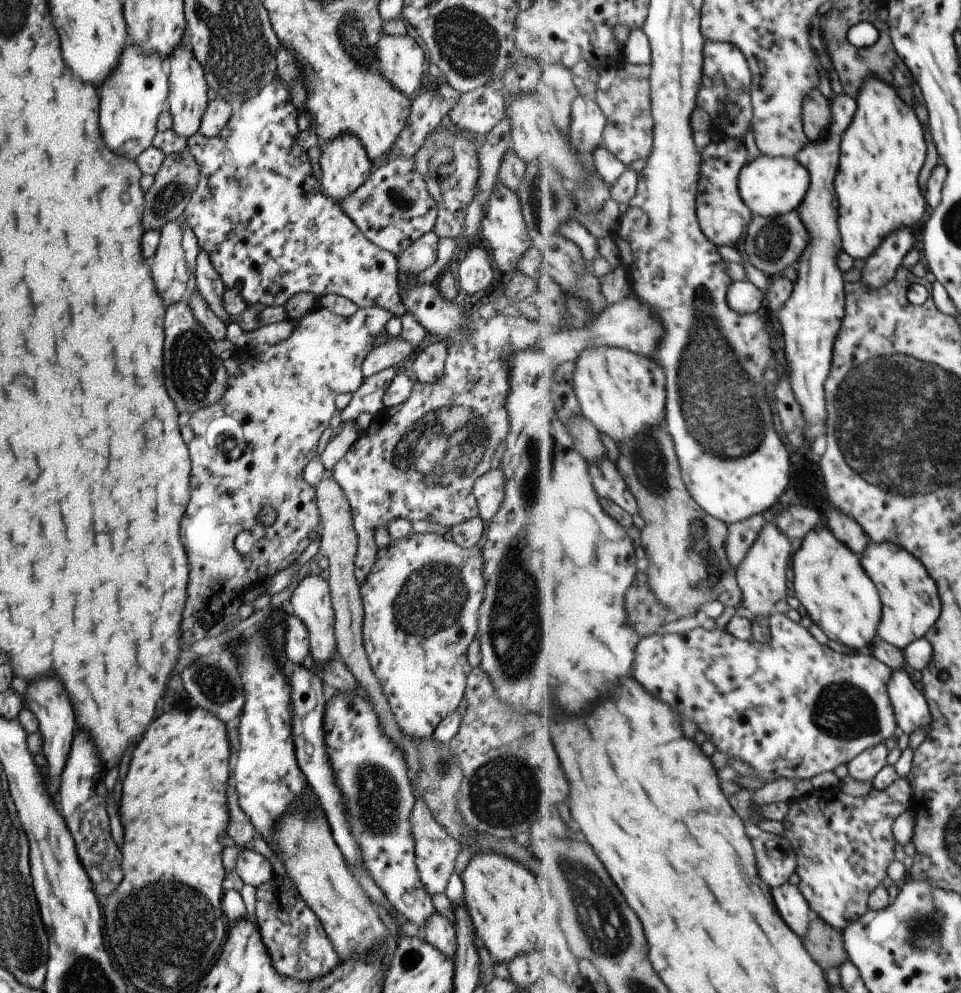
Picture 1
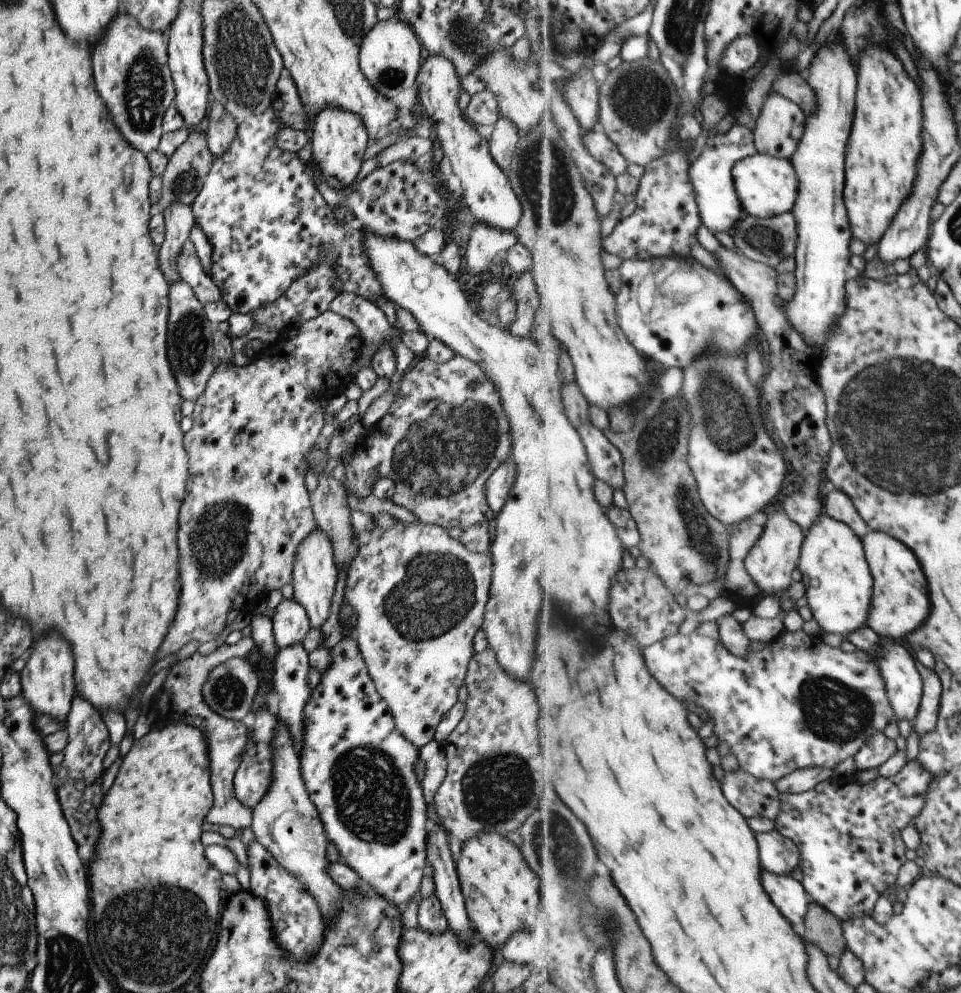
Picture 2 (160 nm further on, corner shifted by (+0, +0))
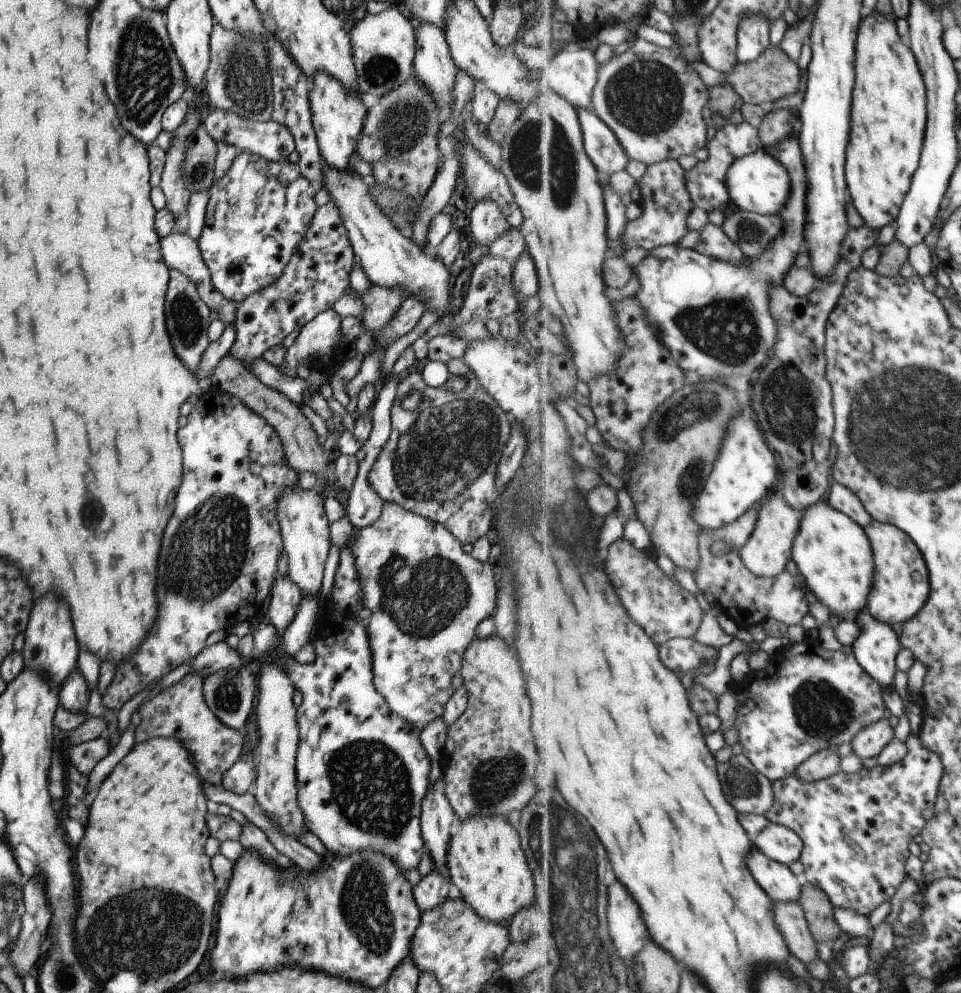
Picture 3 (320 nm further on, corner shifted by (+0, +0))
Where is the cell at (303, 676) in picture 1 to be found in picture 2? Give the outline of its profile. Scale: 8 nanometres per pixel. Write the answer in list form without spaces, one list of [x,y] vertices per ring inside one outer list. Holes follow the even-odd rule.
[[[300,642],[277,650],[274,658],[272,676],[273,690],[277,696],[277,718],[288,728],[297,751],[299,751],[302,746],[302,708],[311,690],[311,688],[307,686],[306,680],[309,668],[308,652],[303,649]]]

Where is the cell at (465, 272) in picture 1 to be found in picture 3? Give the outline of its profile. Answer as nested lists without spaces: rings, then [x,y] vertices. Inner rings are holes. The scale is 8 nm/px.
[[[483,199],[477,201],[469,213],[469,232],[477,244],[488,246],[497,238],[497,235],[504,233],[509,226],[499,207],[493,202]]]

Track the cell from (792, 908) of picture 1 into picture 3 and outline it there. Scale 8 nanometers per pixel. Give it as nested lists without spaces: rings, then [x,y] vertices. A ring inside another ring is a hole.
[[[756,844],[749,853],[749,870],[753,870],[753,876],[765,886],[773,902],[800,900],[802,877],[793,874],[788,865],[771,860]]]

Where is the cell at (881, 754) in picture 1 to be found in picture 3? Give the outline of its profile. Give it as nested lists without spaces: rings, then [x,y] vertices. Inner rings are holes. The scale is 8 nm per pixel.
[[[887,716],[872,725],[866,726],[851,742],[853,752],[859,758],[873,758],[881,754],[881,751],[896,736],[896,729],[889,724]]]

